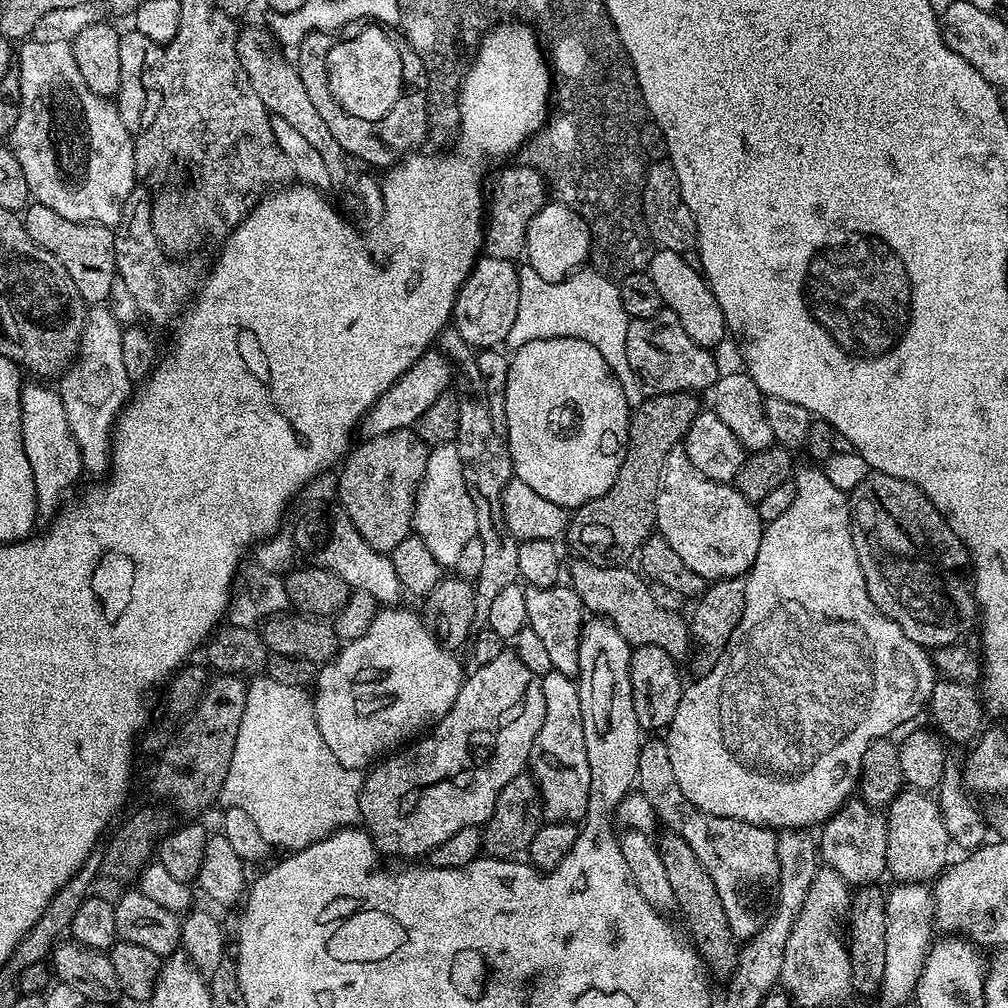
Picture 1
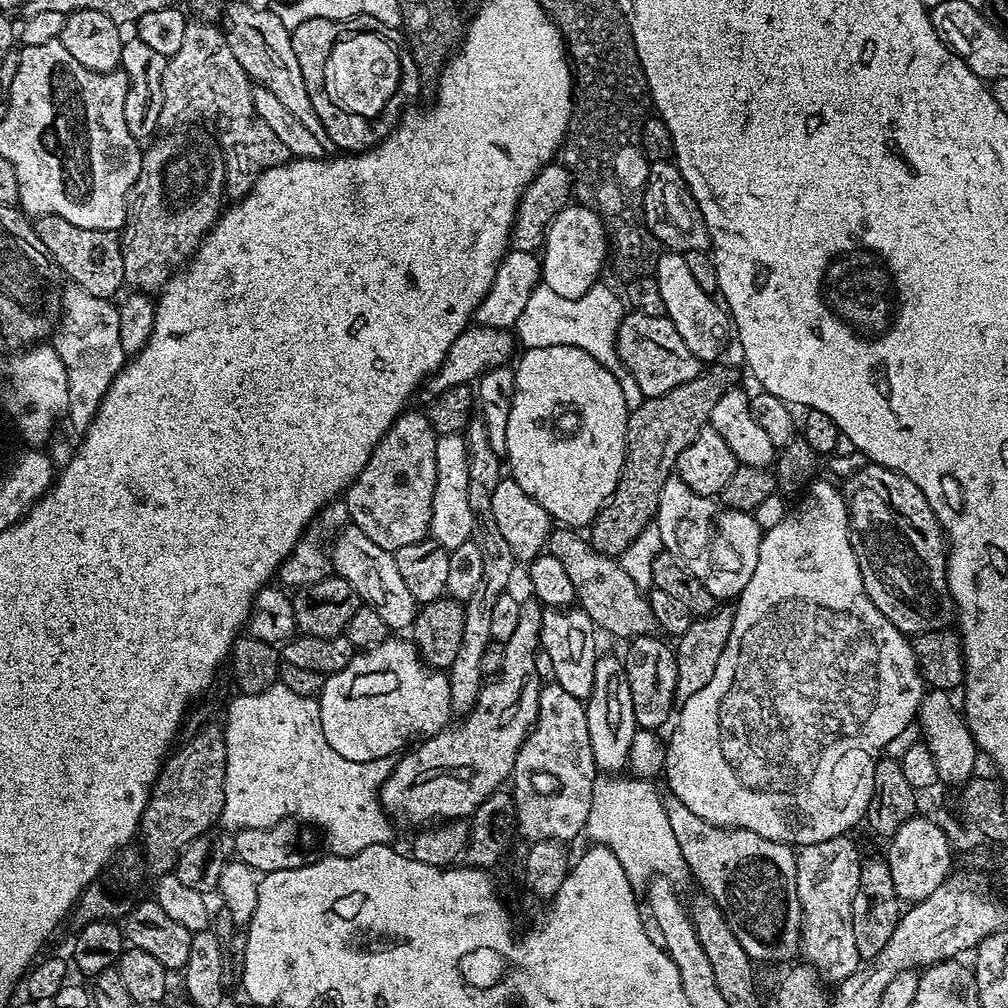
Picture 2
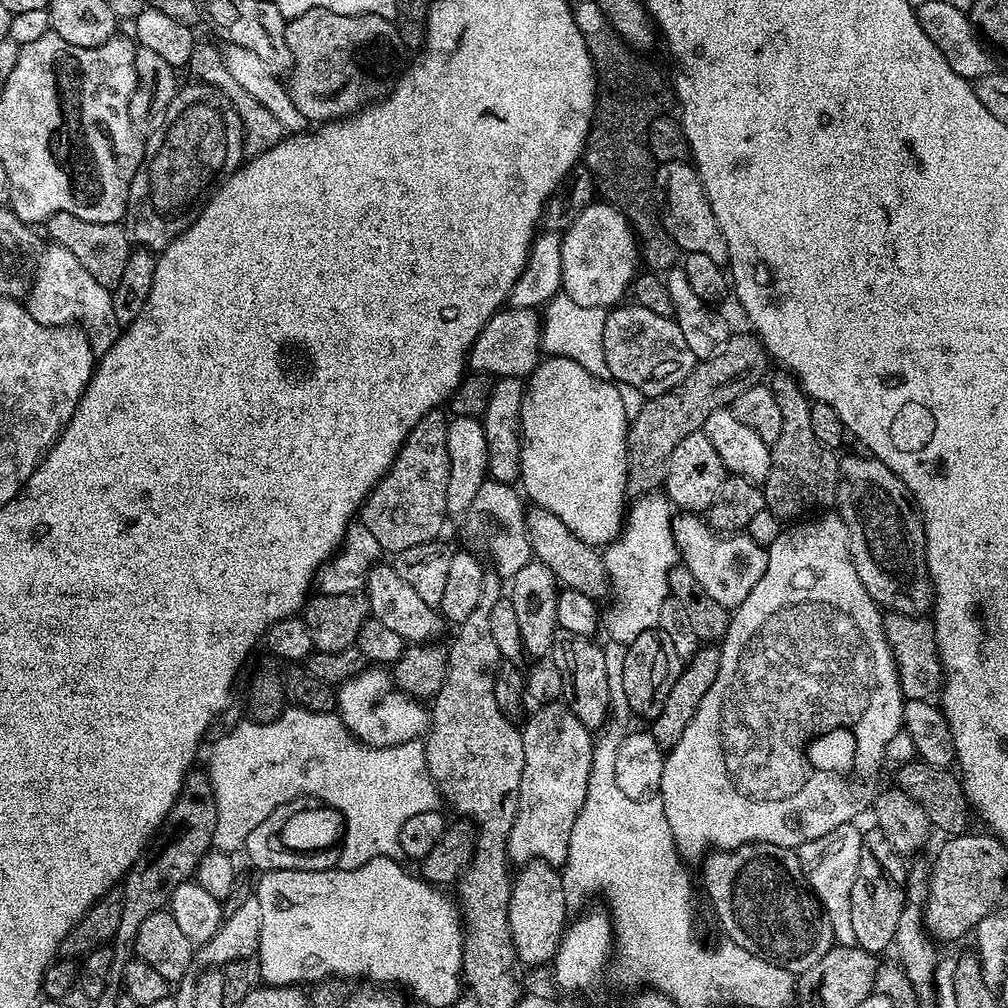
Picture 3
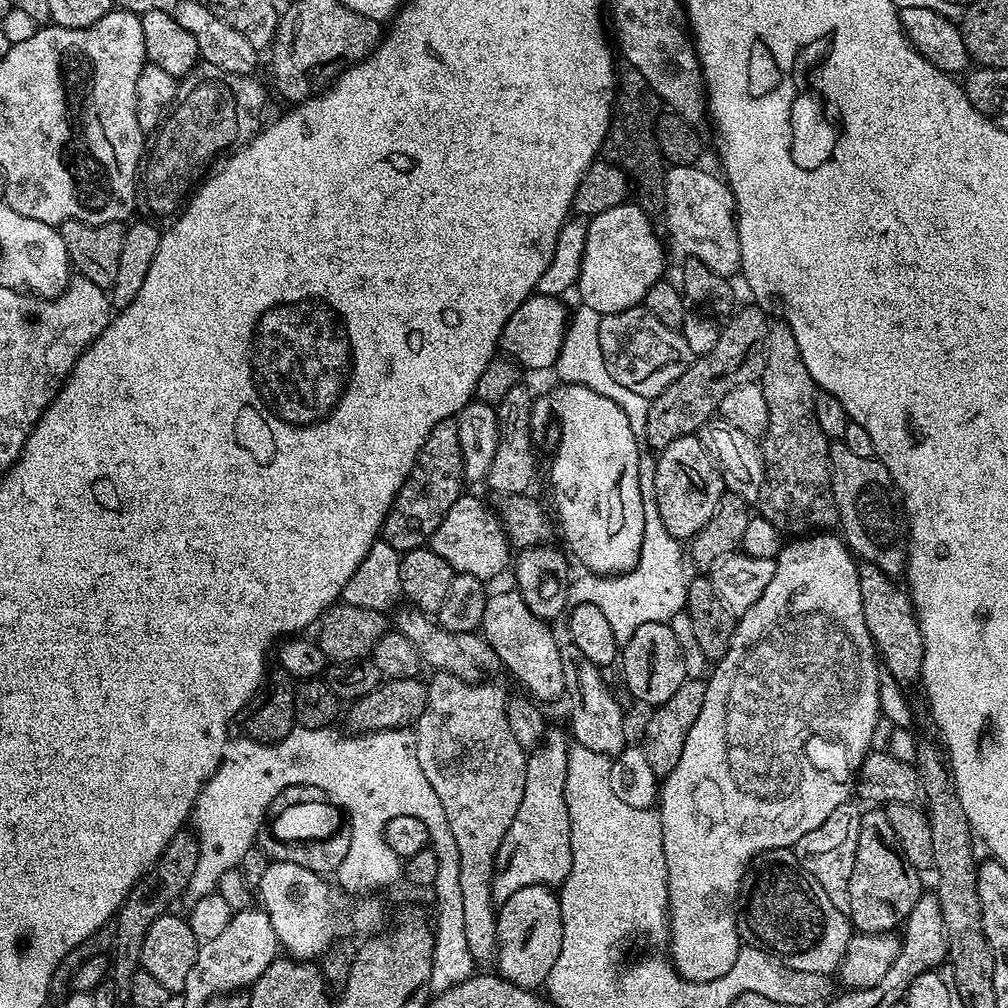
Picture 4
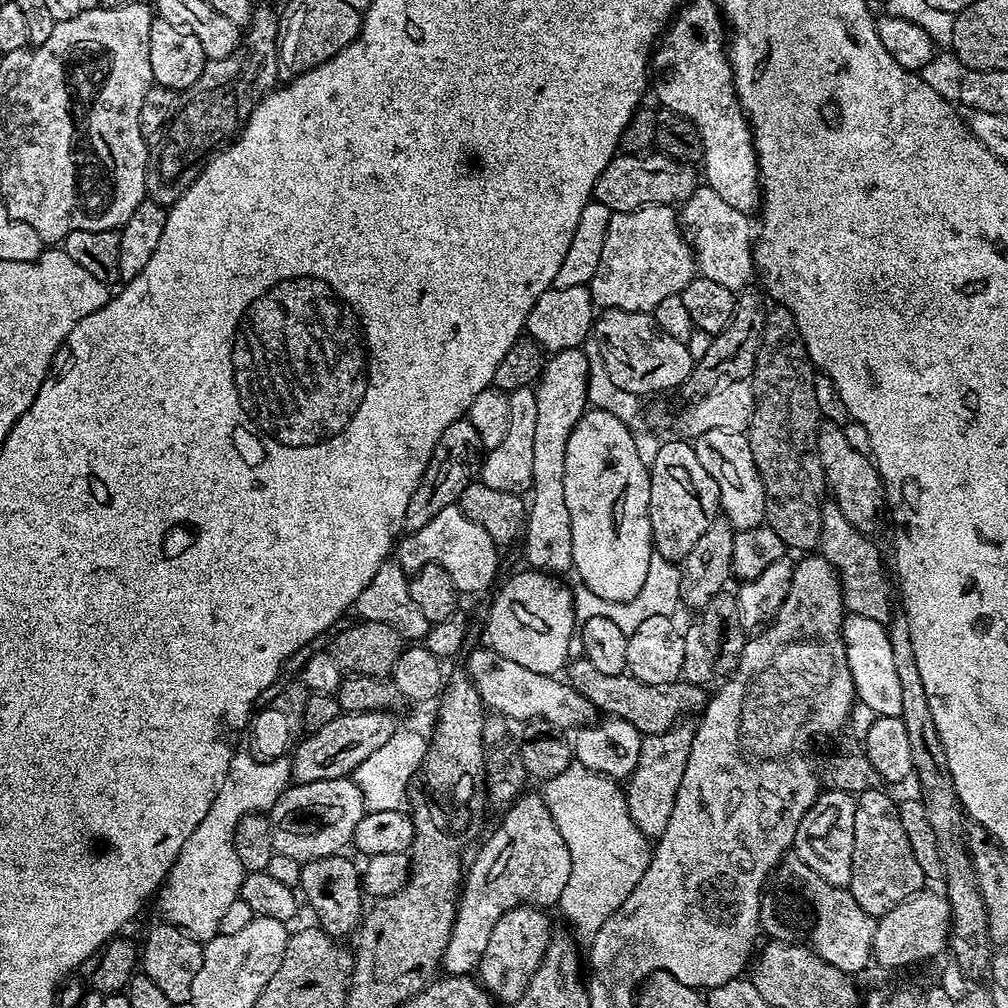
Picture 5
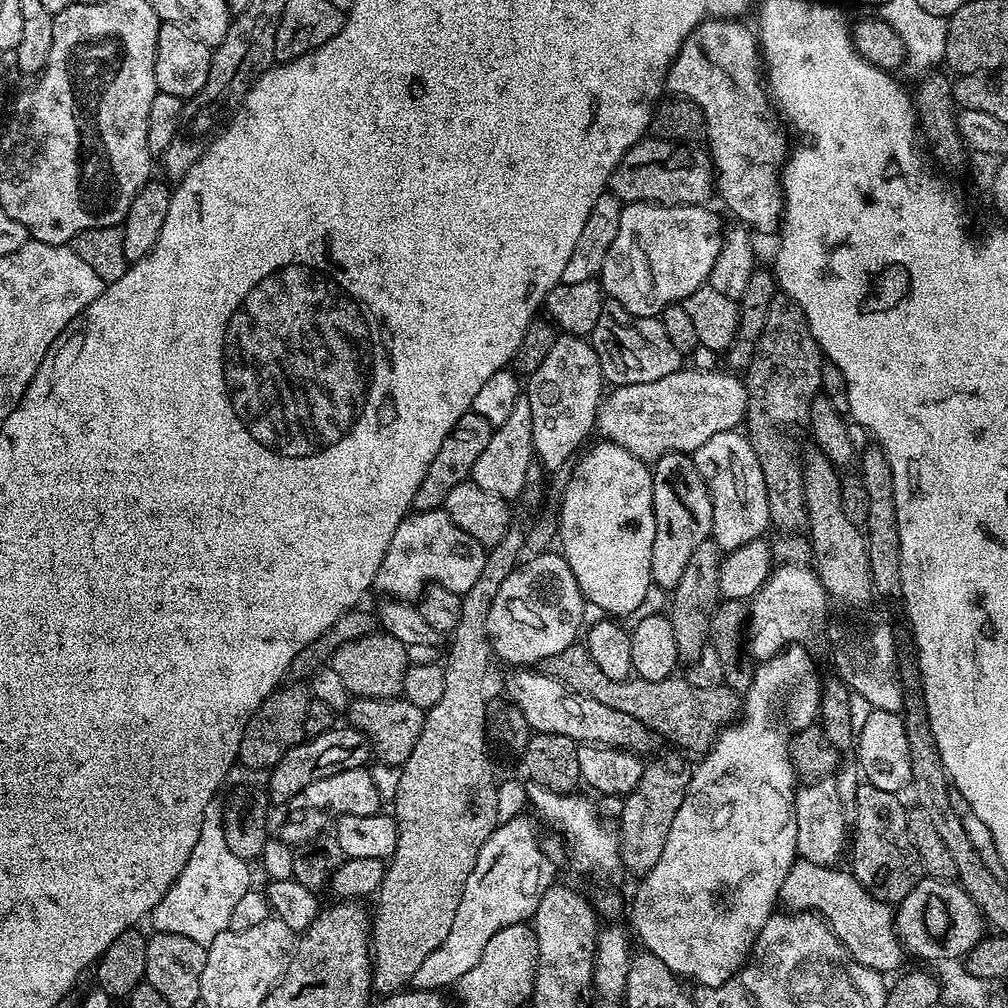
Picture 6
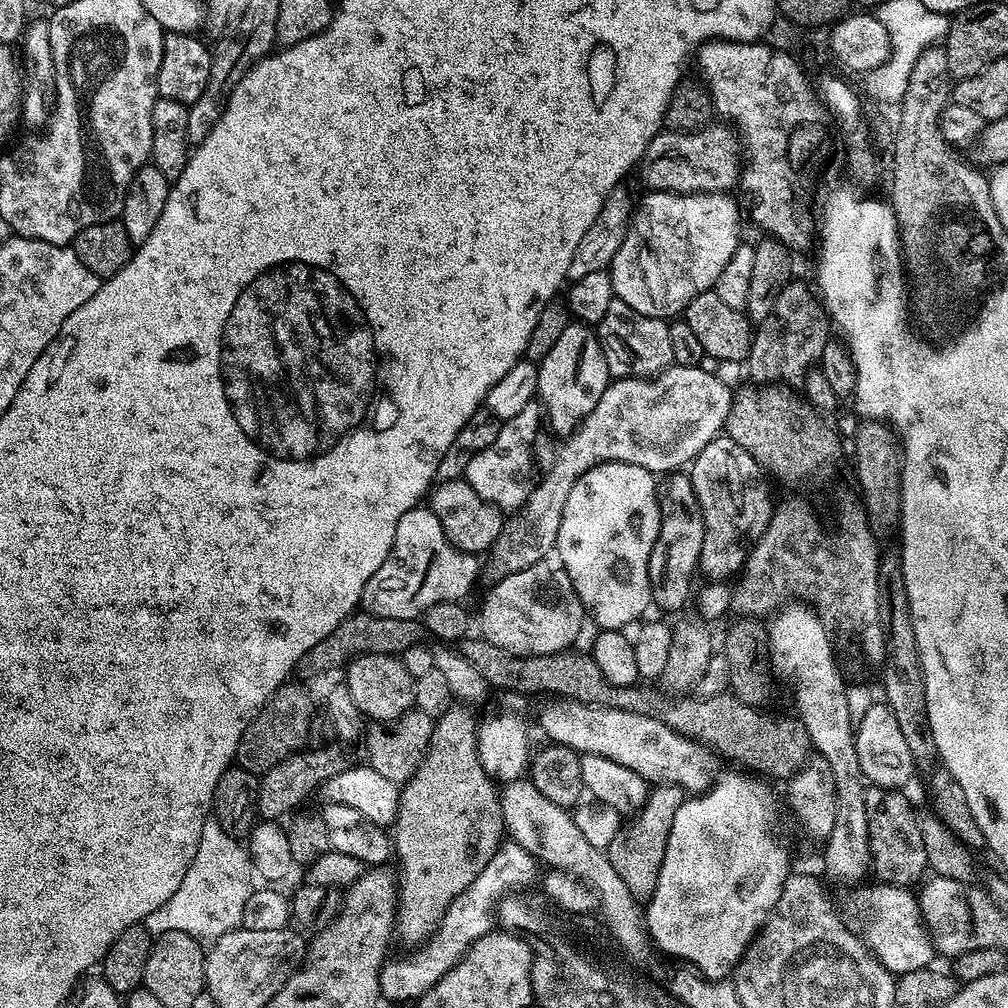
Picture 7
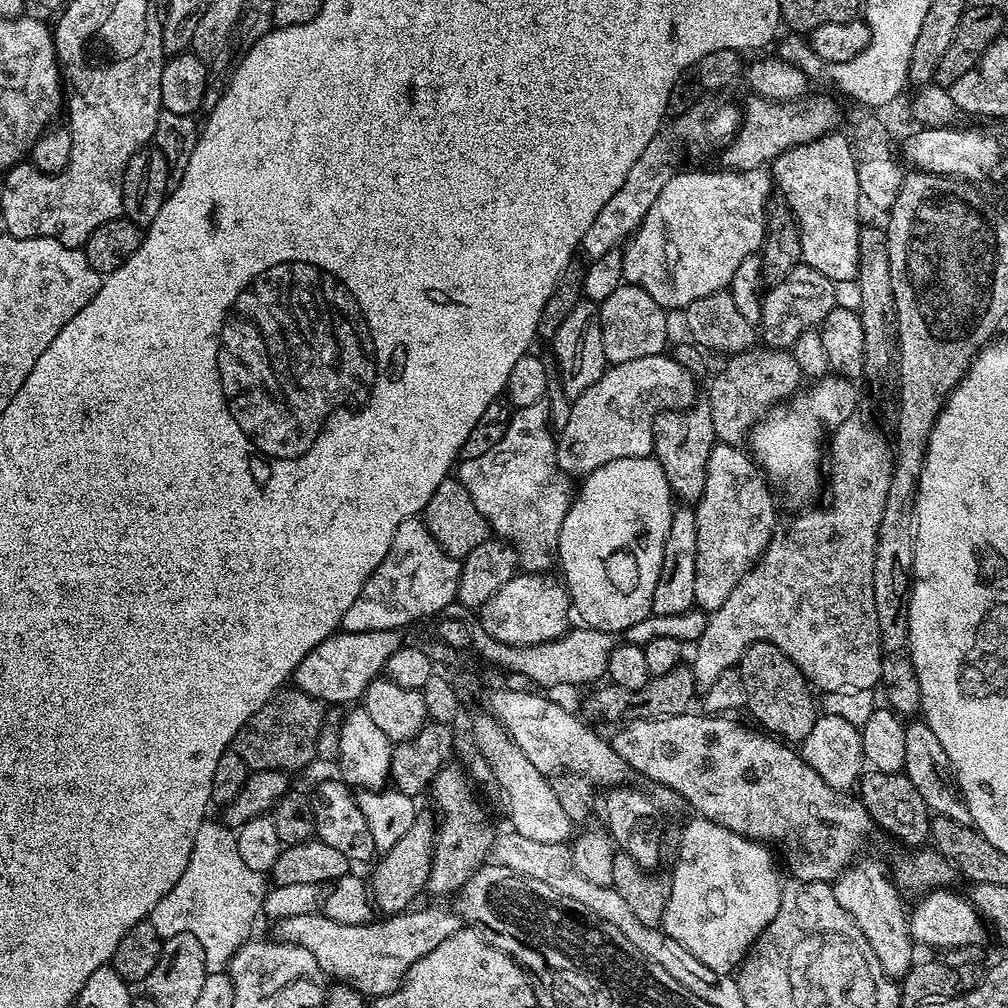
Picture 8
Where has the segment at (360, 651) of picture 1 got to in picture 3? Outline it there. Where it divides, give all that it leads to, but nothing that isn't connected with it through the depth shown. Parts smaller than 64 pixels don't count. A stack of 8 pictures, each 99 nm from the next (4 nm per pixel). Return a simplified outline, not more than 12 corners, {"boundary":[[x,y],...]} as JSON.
{"boundary":[[380,666],[339,685],[338,715],[361,744],[419,740],[429,709]]}

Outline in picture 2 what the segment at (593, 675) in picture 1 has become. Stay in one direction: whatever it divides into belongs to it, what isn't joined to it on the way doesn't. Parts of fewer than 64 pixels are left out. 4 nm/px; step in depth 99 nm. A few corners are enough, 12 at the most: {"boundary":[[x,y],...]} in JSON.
{"boundary":[[597,655],[586,726],[604,774],[629,767],[634,698],[619,655]]}

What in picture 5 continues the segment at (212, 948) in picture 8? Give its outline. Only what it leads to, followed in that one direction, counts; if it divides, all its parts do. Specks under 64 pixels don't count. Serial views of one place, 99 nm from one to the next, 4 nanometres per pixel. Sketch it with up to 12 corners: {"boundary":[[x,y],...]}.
{"boundary":[[233,755],[158,889],[163,923],[218,935],[246,875],[234,830],[271,809],[287,759]]}

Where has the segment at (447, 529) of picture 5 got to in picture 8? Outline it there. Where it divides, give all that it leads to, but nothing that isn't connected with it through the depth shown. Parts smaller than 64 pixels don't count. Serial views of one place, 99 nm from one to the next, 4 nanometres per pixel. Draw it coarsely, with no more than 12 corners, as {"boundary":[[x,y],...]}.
{"boundary":[[423,519],[342,614],[345,632],[404,630],[456,600],[461,561]]}

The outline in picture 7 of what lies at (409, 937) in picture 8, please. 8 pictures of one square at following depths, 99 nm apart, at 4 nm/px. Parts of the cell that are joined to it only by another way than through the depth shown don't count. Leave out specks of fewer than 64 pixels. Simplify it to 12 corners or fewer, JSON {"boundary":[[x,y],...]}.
{"boundary":[[501,843],[417,952],[381,968],[385,1001],[419,1001],[493,931],[494,905],[535,878]]}

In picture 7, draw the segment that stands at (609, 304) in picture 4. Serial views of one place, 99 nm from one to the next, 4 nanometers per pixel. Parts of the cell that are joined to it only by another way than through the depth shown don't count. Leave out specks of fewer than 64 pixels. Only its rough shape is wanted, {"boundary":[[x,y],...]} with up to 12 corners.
{"boundary":[[652,190],[610,265],[615,299],[679,317],[742,242],[726,192]]}

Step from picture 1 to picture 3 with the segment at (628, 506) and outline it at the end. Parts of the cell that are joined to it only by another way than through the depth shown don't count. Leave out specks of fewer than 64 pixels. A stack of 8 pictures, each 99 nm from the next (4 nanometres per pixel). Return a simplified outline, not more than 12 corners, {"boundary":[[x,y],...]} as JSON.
{"boundary":[[729,336],[628,426],[628,490],[655,493],[674,446],[765,379],[759,336]]}

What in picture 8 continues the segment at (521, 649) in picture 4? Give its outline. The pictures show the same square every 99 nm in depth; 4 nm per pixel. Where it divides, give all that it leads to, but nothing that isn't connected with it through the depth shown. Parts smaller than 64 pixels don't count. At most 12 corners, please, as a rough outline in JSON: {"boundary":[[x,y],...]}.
{"boundary":[[518,574],[478,609],[486,633],[534,646],[570,628],[568,590]]}

